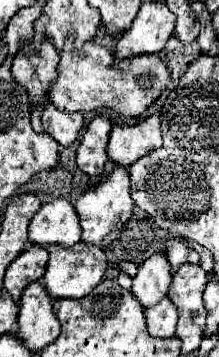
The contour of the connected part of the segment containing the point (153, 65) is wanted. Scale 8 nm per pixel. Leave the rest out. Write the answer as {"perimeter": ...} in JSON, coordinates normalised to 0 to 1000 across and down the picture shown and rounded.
{"perimeter":[[[342,95],[306,101],[260,207],[269,213],[233,235],[215,275],[288,314],[416,314],[489,297],[562,331],[607,331],[644,325],[772,241],[763,185],[717,151],[635,151],[616,162],[543,168],[507,140],[434,118],[388,118],[379,134],[342,134]]]}

